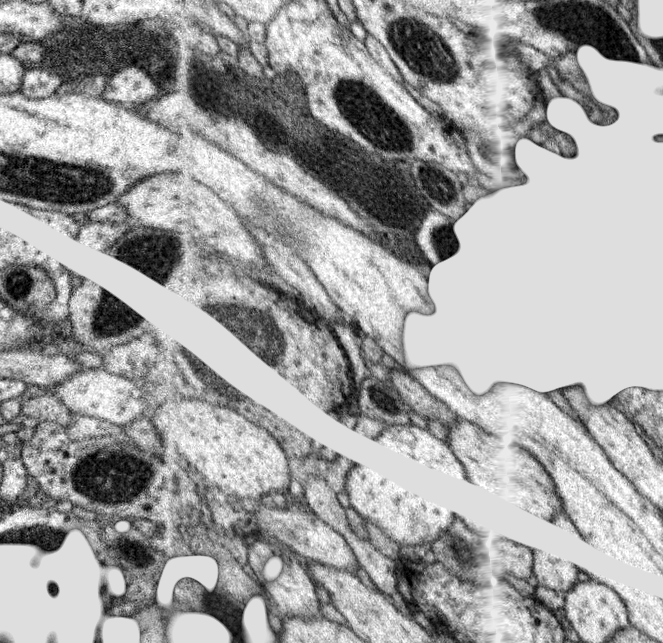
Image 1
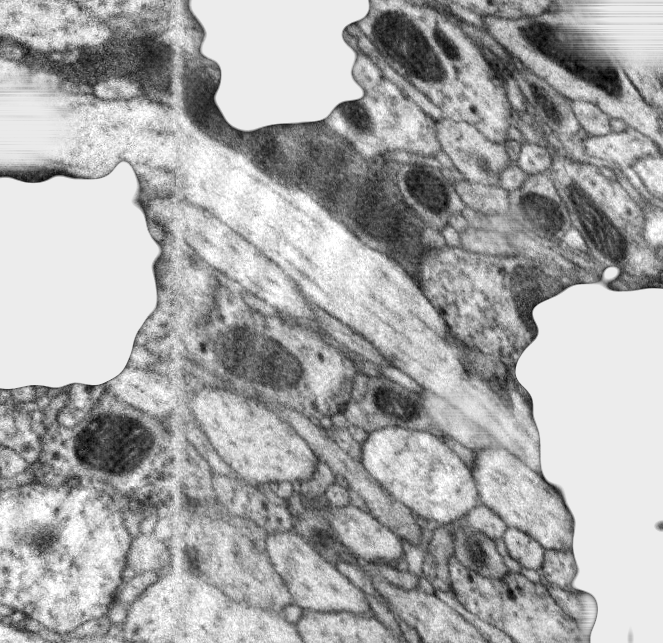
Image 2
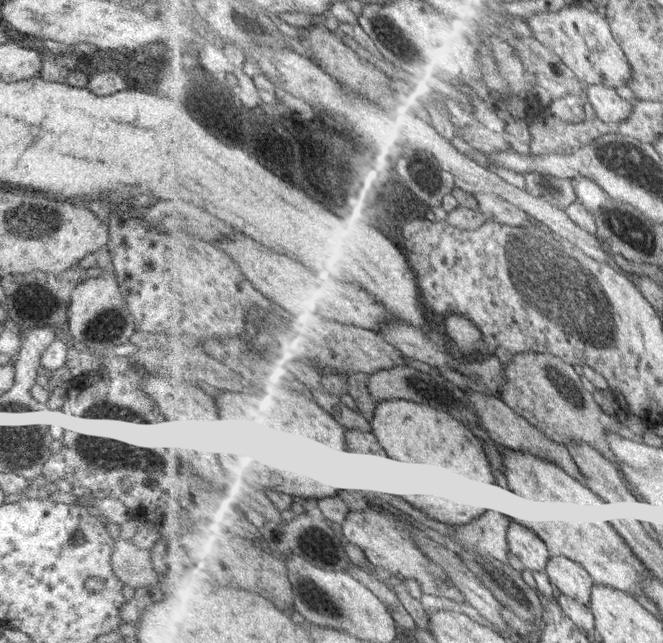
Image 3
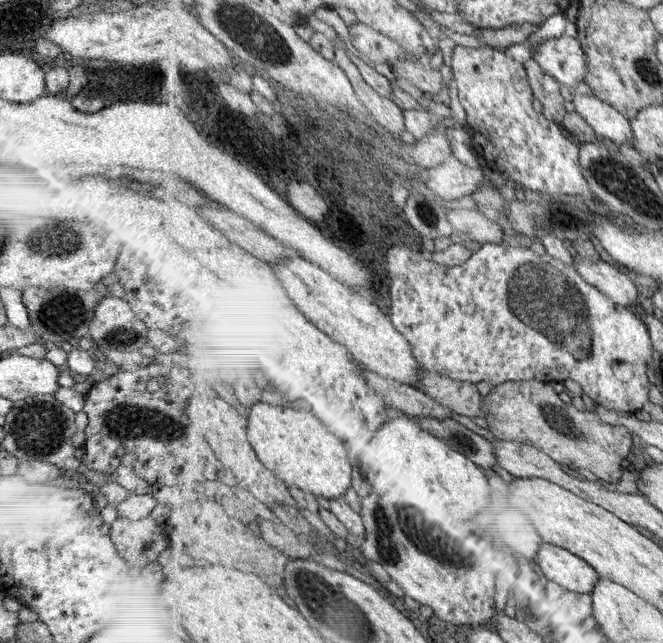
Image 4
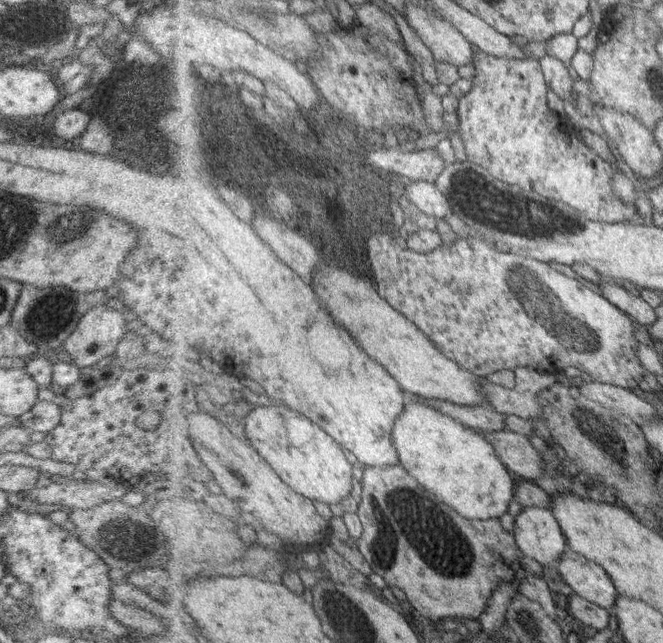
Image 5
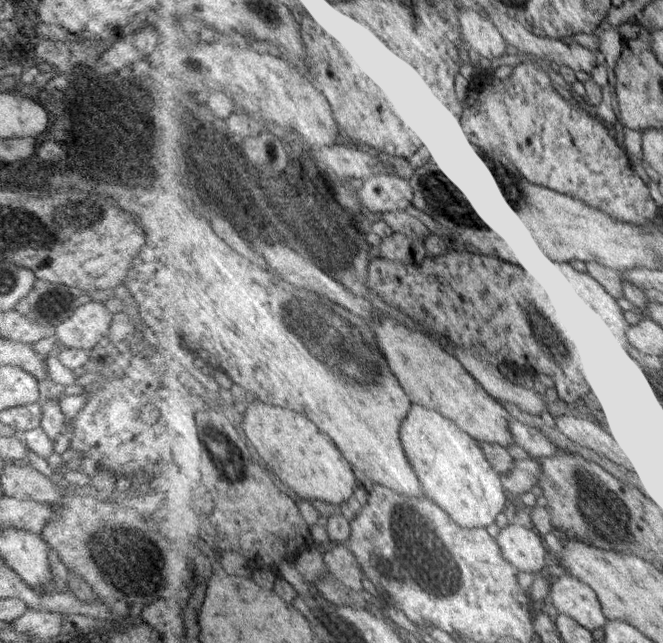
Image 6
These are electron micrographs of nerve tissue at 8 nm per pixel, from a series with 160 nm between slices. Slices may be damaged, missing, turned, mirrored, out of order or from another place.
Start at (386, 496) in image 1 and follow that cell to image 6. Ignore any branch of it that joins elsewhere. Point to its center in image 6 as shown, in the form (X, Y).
(454, 472)

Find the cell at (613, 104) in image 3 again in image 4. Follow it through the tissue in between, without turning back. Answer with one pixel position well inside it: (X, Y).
(605, 121)

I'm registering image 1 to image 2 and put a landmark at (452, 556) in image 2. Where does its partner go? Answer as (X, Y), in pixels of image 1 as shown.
(441, 583)

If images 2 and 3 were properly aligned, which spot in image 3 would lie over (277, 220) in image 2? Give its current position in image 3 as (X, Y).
(275, 218)

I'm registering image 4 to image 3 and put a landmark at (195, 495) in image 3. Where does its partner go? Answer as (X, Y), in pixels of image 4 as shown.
(212, 469)

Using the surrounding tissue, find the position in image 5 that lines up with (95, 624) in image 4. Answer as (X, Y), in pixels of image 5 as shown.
(76, 608)

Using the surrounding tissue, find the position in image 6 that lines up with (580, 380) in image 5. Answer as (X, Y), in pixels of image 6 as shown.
(557, 406)

